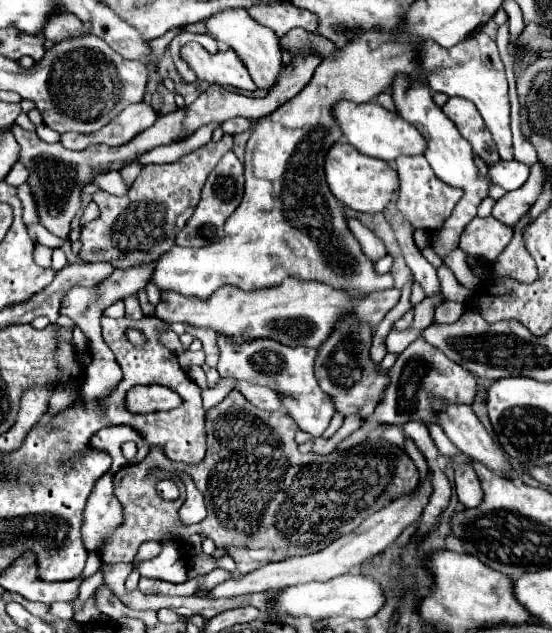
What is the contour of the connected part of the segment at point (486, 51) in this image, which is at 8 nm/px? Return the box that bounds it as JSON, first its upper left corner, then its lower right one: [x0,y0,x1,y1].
[417,30,513,160]

